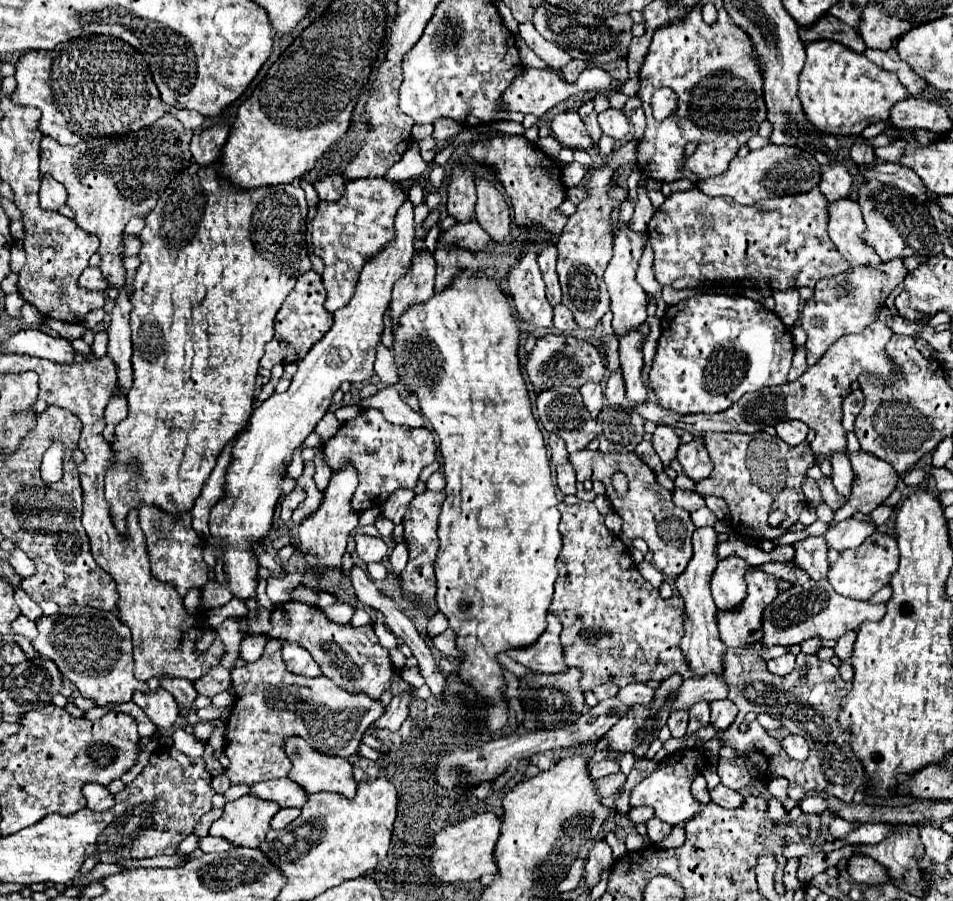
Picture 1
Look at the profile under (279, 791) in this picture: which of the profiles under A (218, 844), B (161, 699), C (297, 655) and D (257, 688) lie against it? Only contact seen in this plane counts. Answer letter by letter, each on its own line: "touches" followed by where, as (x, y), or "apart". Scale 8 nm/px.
A: apart
B: apart
C: apart
D: touches (268, 779)

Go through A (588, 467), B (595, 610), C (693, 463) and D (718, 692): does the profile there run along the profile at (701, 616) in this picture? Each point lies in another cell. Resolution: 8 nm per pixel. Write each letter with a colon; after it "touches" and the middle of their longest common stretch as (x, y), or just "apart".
A: touches (691, 554)
B: touches (683, 630)
C: apart
D: touches (707, 672)

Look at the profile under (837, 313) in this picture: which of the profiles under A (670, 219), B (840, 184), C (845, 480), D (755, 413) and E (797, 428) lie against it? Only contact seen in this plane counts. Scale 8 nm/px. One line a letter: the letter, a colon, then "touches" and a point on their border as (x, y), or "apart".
A: touches (833, 276)
B: apart
C: apart
D: touches (842, 336)
E: apart

